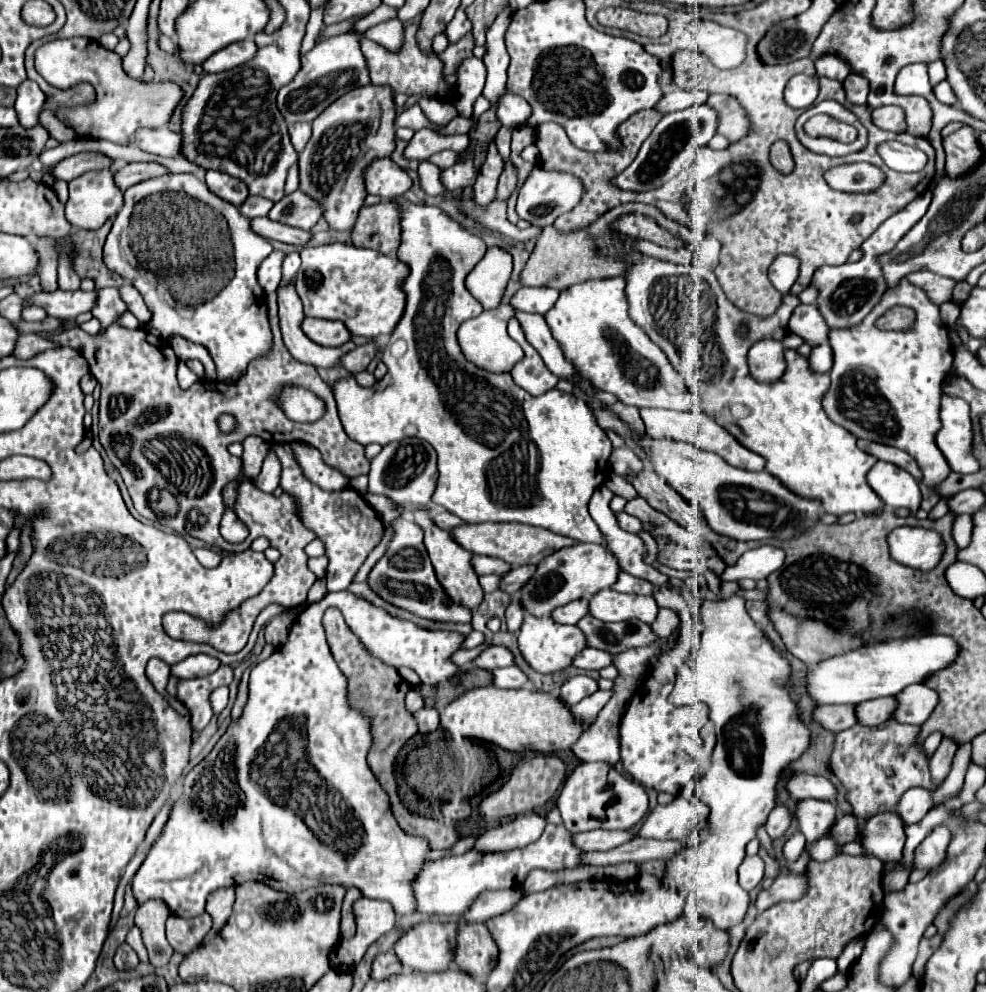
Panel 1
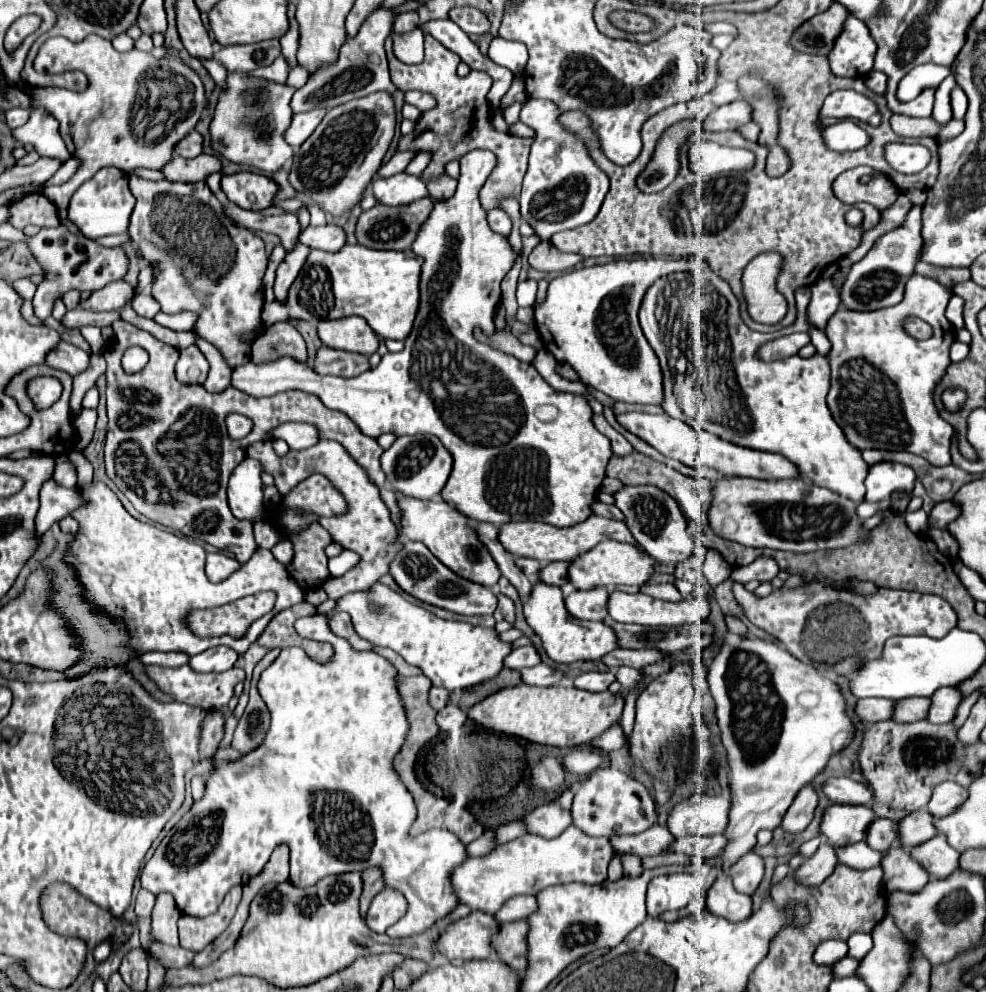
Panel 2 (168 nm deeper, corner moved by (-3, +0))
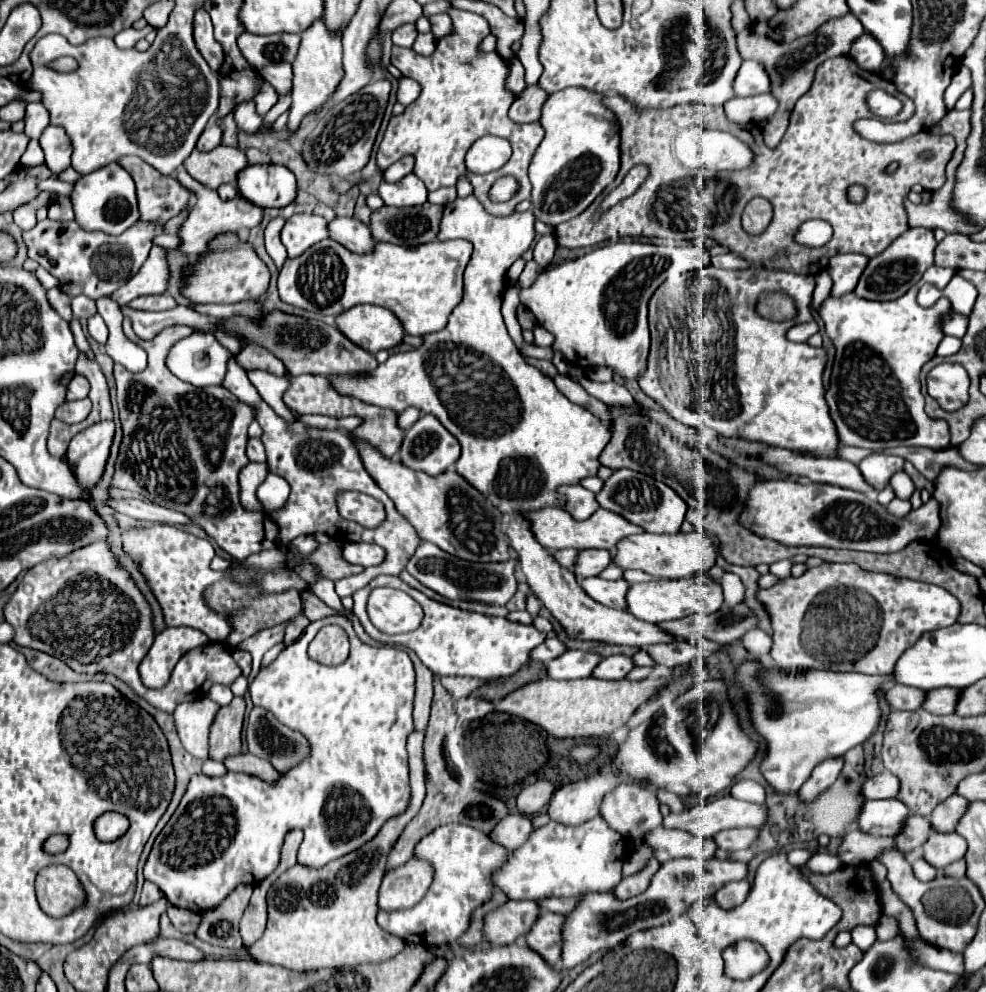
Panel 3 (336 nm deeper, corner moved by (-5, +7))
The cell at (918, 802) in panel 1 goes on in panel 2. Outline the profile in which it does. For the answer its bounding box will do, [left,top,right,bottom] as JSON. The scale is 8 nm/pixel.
[928,782,968,818]

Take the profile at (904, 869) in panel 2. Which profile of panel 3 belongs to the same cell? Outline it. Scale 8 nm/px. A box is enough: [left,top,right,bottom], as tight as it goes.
[912,857,936,881]

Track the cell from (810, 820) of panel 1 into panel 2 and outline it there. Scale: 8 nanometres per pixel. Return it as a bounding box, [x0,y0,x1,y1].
[822,804,876,848]

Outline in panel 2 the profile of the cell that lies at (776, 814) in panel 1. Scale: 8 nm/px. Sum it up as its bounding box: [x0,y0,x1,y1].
[782,786,818,832]

